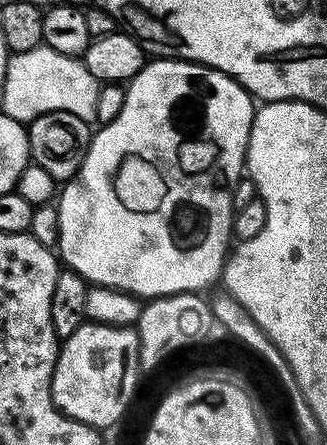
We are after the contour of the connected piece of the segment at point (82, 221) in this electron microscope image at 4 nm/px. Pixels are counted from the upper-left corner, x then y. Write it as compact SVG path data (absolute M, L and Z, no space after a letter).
M151 60L143 65L142 70L125 86L126 98L124 107L120 107L120 115L116 115L112 123L101 126L91 136L82 166L78 168L76 176L61 186L60 196L56 201L60 223L56 249L65 268L81 275L91 286L103 285L105 289L118 289L139 299L206 291L202 289L208 288L212 283L214 285L222 276L228 250L231 248L230 241L232 242L232 226L236 212L234 192L244 177L246 148L256 112L255 98L250 96L250 92L239 81L233 81L227 73L209 69L206 65L195 65L192 61L162 60L166 61Z

